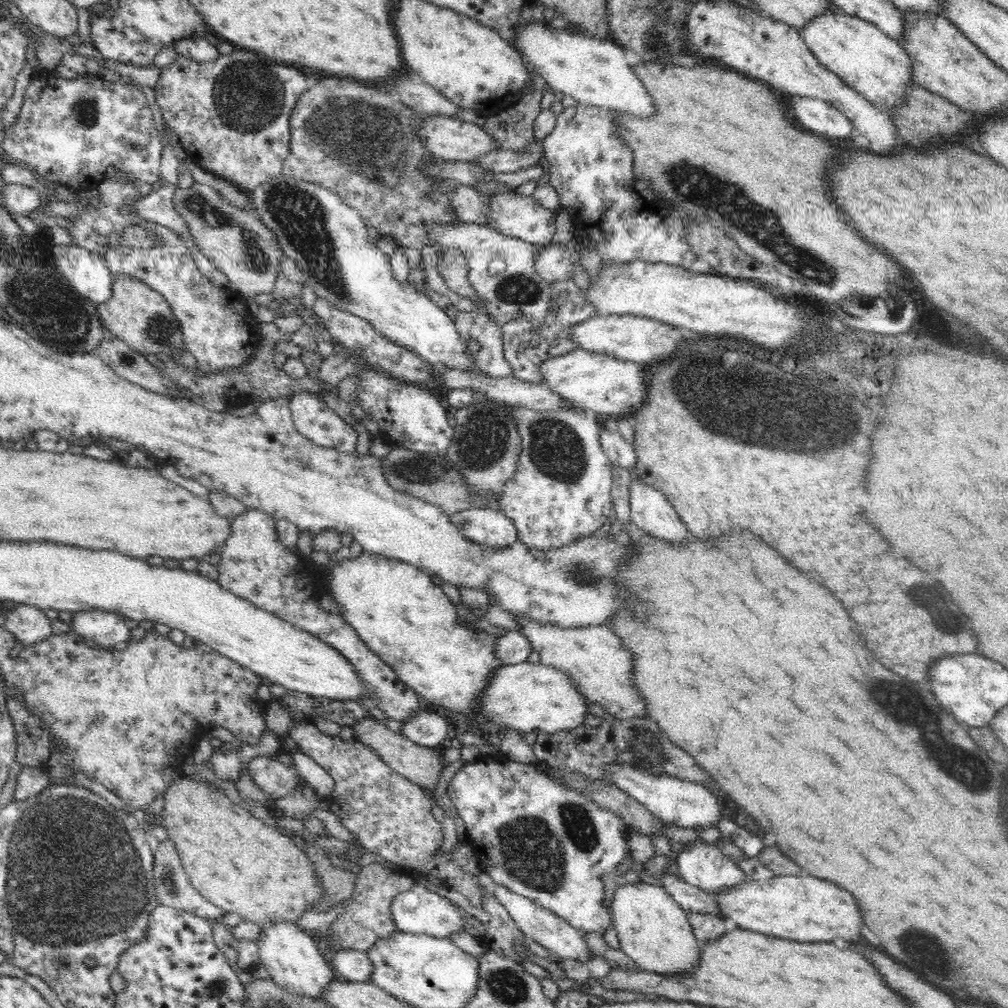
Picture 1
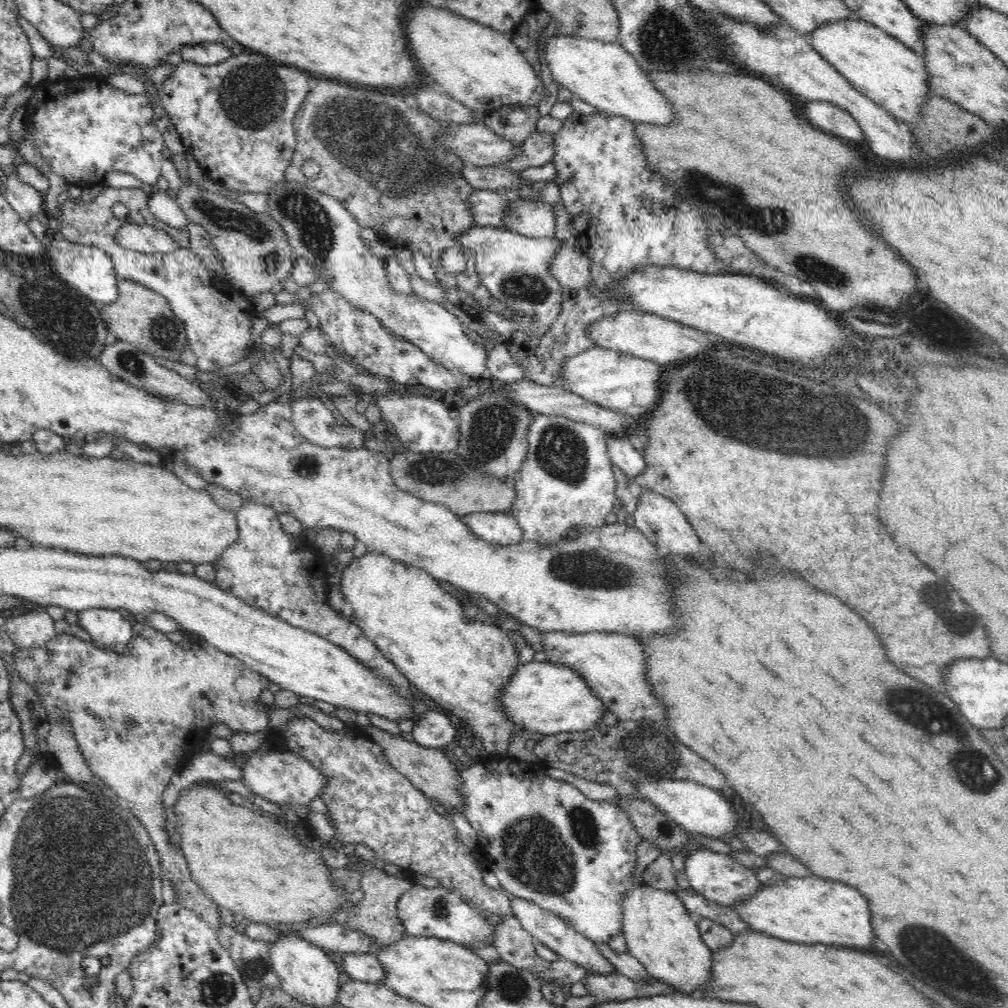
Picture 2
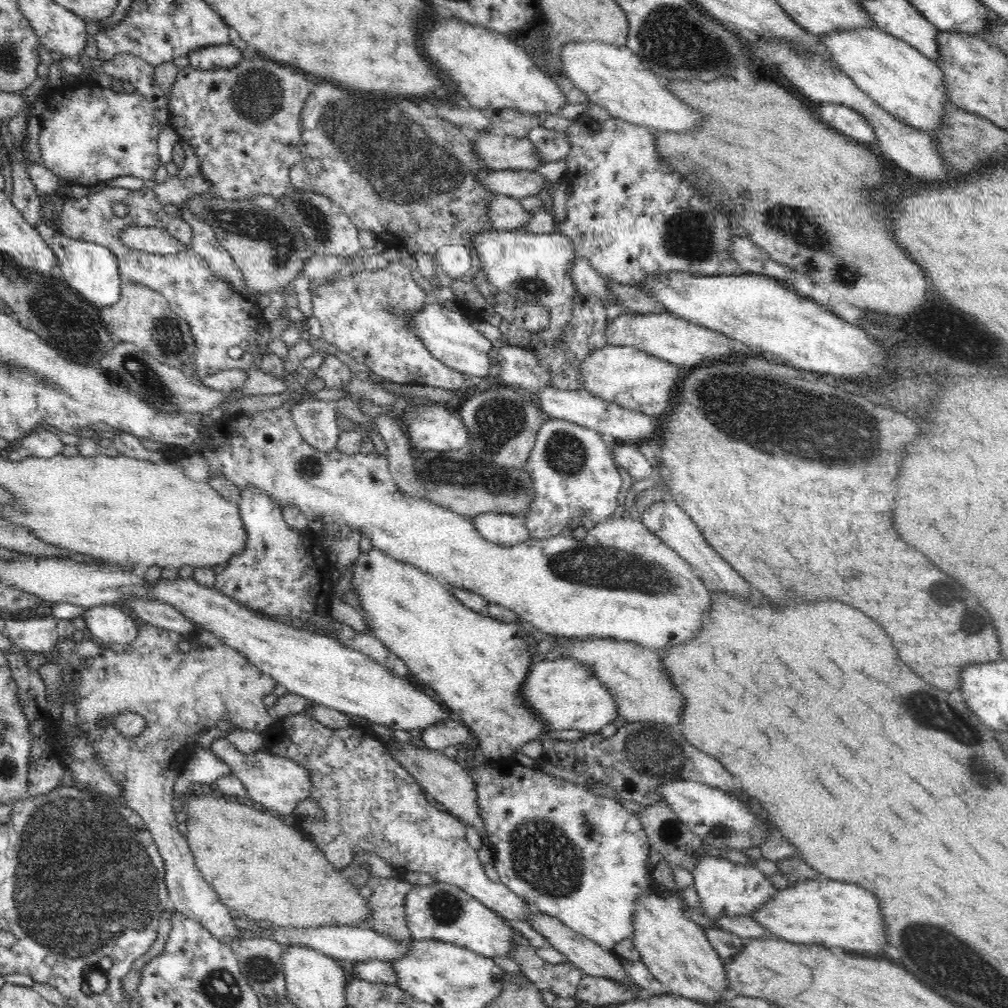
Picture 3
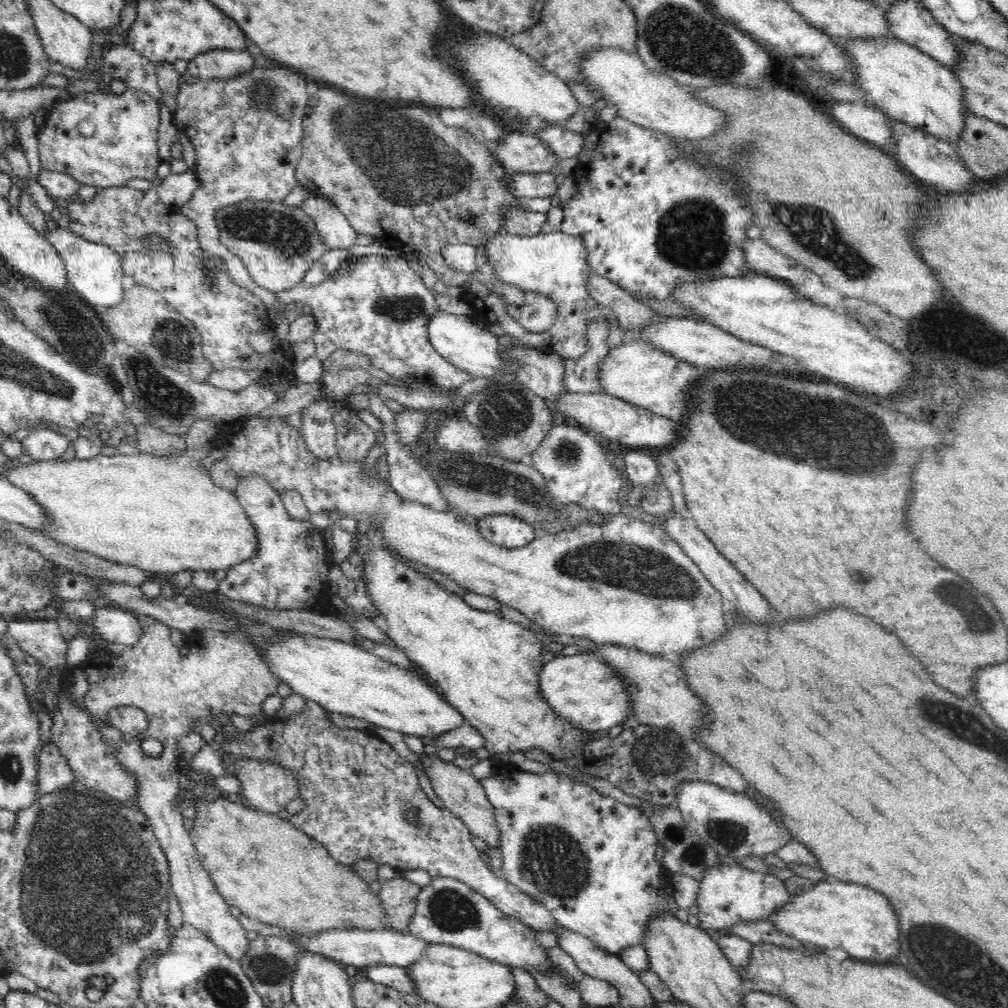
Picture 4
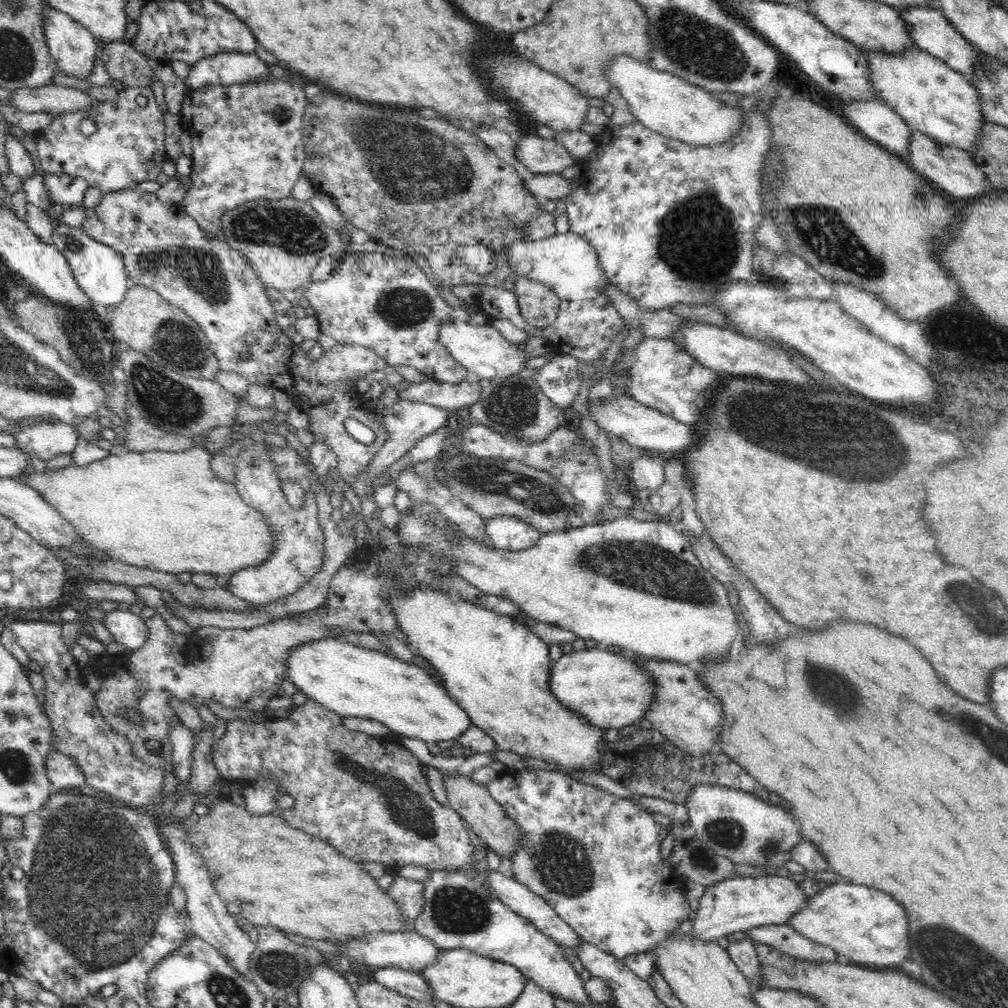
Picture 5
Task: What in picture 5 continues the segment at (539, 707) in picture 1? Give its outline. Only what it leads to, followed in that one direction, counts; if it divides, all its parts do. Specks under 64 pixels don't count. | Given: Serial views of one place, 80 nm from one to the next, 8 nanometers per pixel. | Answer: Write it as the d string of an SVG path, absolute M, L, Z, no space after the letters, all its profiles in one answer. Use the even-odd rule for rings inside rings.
M603 647L585 648L562 655L550 667L549 685L556 700L572 712L583 716L592 726L598 728L621 728L645 719L647 708L653 701L655 684L649 672L634 664L629 658L618 653L610 653Z

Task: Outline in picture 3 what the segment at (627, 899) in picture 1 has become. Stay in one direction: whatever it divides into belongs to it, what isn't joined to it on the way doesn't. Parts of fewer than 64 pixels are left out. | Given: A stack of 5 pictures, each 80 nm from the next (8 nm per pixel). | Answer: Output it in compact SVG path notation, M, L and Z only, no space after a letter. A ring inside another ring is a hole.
M664 892L644 894L633 910L631 941L649 971L674 993L702 1003L717 1005L732 996L725 977L725 966L710 944L698 918L682 913L679 898Z

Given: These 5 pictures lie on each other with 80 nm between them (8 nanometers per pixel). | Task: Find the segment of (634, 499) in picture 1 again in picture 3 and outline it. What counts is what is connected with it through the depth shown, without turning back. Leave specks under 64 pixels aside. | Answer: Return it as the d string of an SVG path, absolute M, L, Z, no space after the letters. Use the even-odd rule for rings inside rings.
M666 498L663 501L652 503L646 510L638 512L636 517L641 523L652 533L655 534L664 544L674 550L678 556L682 556L692 568L694 572L702 578L702 582L706 586L714 586L712 590L722 590L722 592L730 592L730 594L740 594L740 596L748 596L752 594L750 586L742 580L742 576L732 570L730 564L726 564L714 550L710 544L706 542L697 524L686 514L682 507L676 501Z

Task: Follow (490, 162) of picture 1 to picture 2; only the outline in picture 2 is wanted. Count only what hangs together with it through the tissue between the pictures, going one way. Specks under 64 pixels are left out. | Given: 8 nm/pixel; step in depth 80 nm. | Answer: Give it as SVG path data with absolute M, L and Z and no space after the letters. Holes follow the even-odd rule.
M548 132L532 133L520 144L519 153L507 160L501 167L514 171L523 171L532 166L544 166L551 162L555 150L553 145L553 134Z

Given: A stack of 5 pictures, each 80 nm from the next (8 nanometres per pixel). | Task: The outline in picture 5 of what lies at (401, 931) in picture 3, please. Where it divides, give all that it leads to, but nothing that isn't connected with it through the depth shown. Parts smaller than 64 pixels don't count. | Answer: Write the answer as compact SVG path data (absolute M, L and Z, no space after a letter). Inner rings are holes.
M395 874L394 881L387 892L392 897L392 901L398 905L404 920L413 921L422 914L422 905L426 902L424 901L424 883Z

